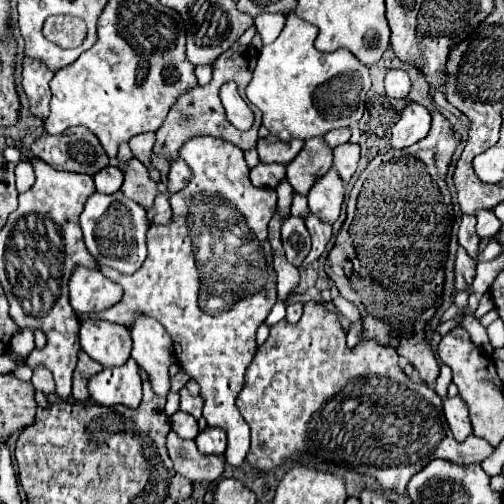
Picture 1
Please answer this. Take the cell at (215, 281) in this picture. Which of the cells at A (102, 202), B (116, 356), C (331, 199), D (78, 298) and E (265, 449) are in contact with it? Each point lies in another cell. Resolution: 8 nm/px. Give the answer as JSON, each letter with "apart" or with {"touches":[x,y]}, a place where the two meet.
{"A":{"touches":[139,266]},"B":{"touches":[106,320]},"C":"apart","D":{"touches":[112,305]},"E":{"touches":[239,410]}}

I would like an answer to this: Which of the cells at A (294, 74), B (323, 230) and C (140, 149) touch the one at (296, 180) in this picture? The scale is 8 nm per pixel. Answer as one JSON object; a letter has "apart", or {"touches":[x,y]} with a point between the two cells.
{"A":{"touches":[313,137]},"B":"apart","C":"apart"}

